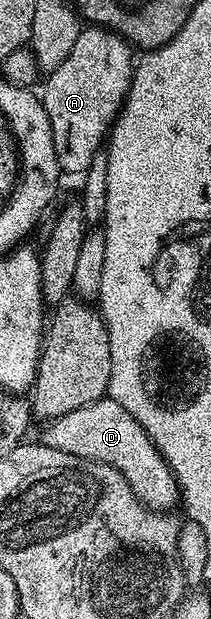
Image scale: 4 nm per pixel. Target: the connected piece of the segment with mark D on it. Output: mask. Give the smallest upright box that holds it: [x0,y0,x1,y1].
[38,396,181,512]

